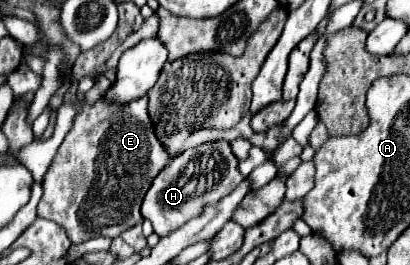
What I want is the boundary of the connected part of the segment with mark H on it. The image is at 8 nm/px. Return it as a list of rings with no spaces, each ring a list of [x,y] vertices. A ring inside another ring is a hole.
[[[226,140],[206,142],[196,148],[188,148],[174,160],[170,160],[170,164],[164,166],[154,178],[142,202],[142,216],[152,222],[158,236],[166,236],[194,216],[200,216],[206,206],[216,204],[218,200],[222,200],[222,196],[234,192],[234,188],[242,184],[242,178],[244,176],[238,172],[238,160]]]

